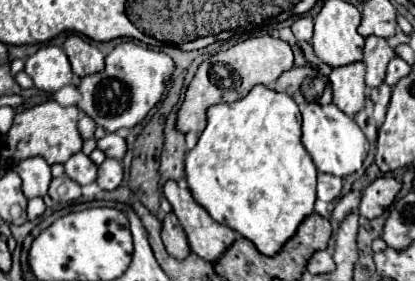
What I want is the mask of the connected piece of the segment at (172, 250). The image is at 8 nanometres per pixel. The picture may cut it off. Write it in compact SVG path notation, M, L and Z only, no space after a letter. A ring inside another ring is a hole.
M168 213L162 221L162 241L168 249L168 253L176 259L184 259L190 253L188 239L184 229L178 223L178 217L174 213Z

